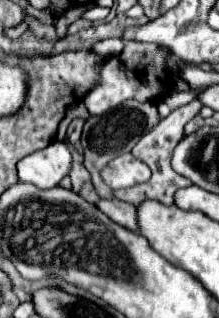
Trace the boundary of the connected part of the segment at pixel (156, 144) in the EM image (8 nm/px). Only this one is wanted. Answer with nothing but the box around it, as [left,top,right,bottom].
[115,100,203,206]

